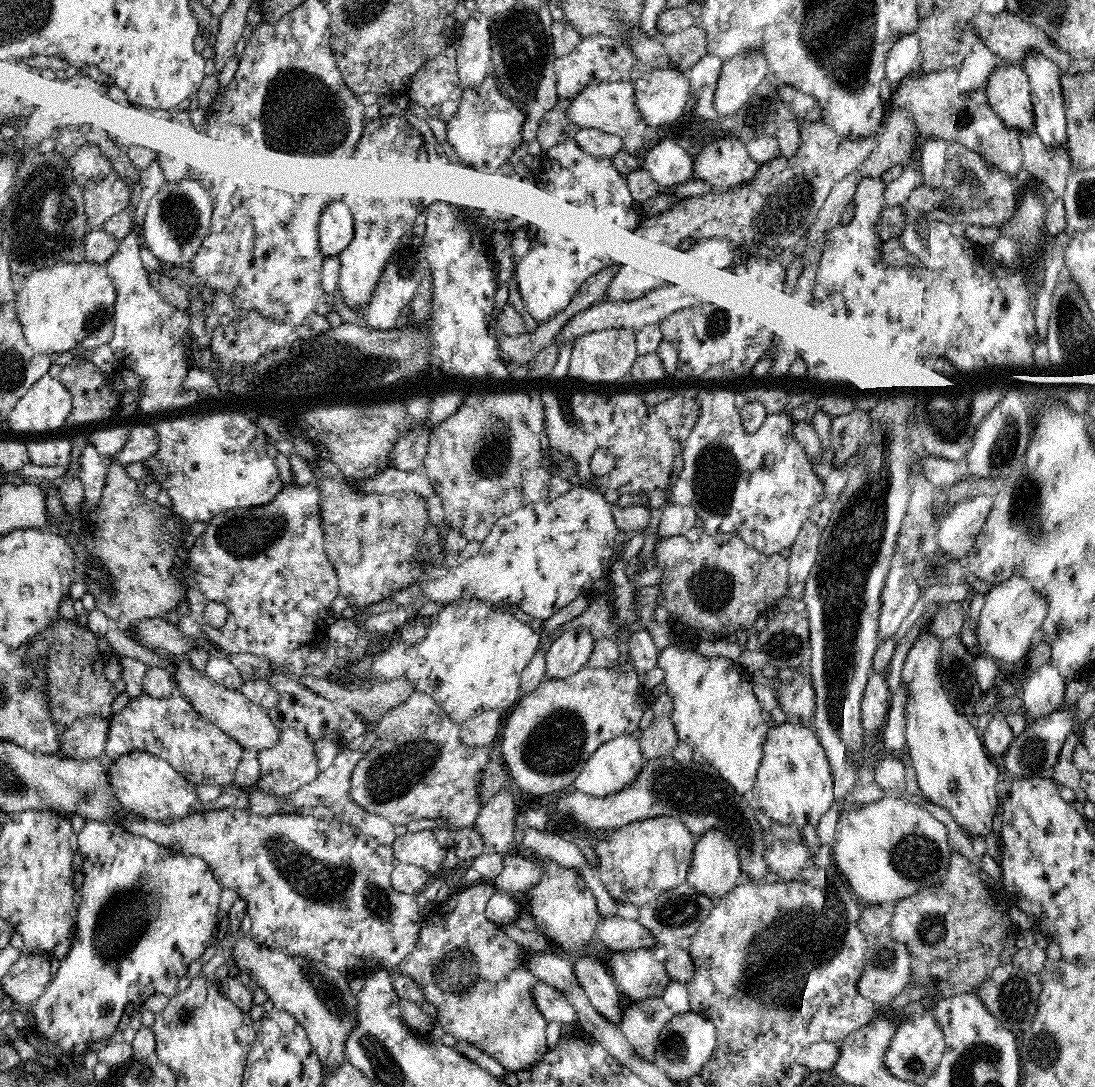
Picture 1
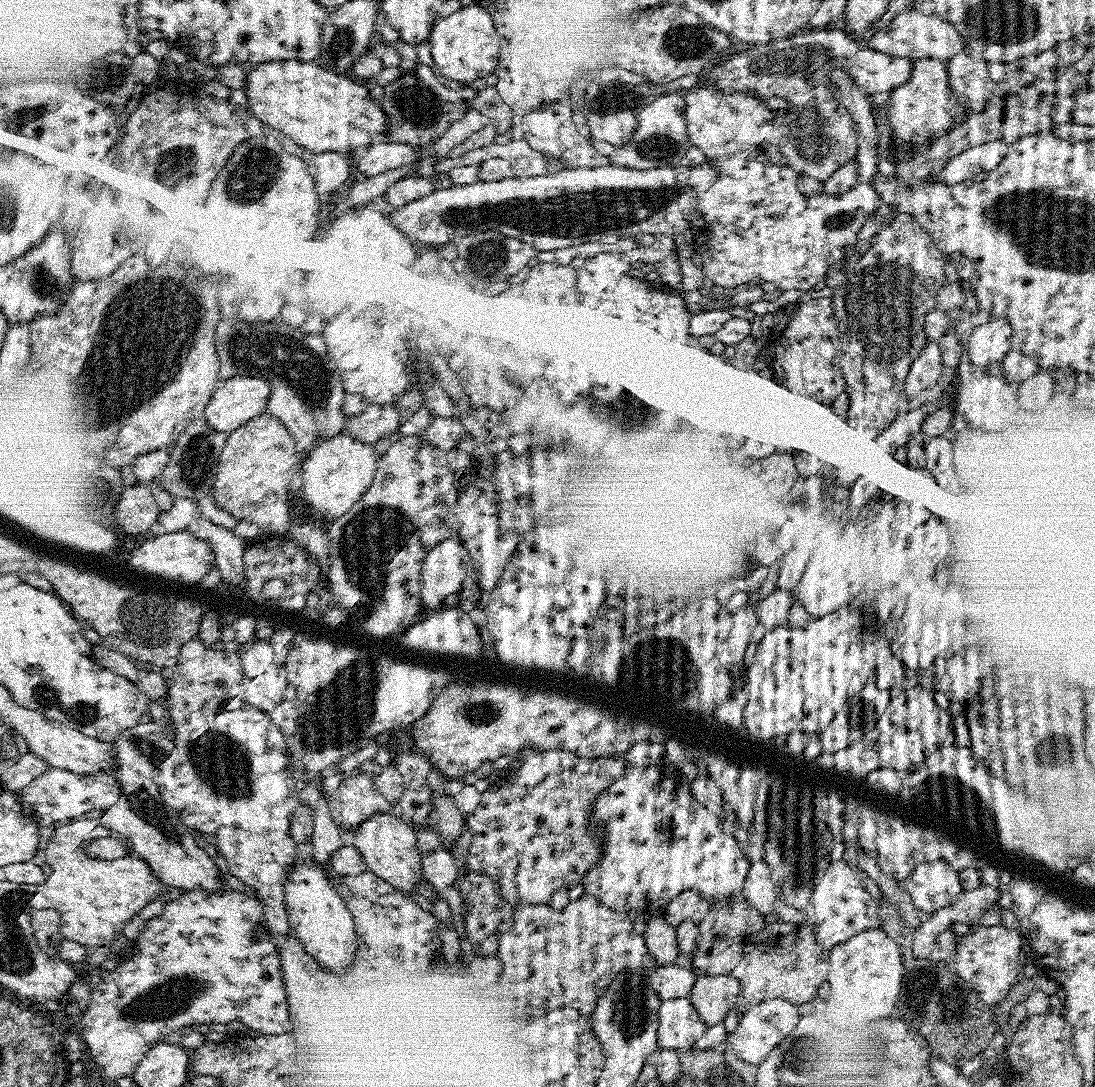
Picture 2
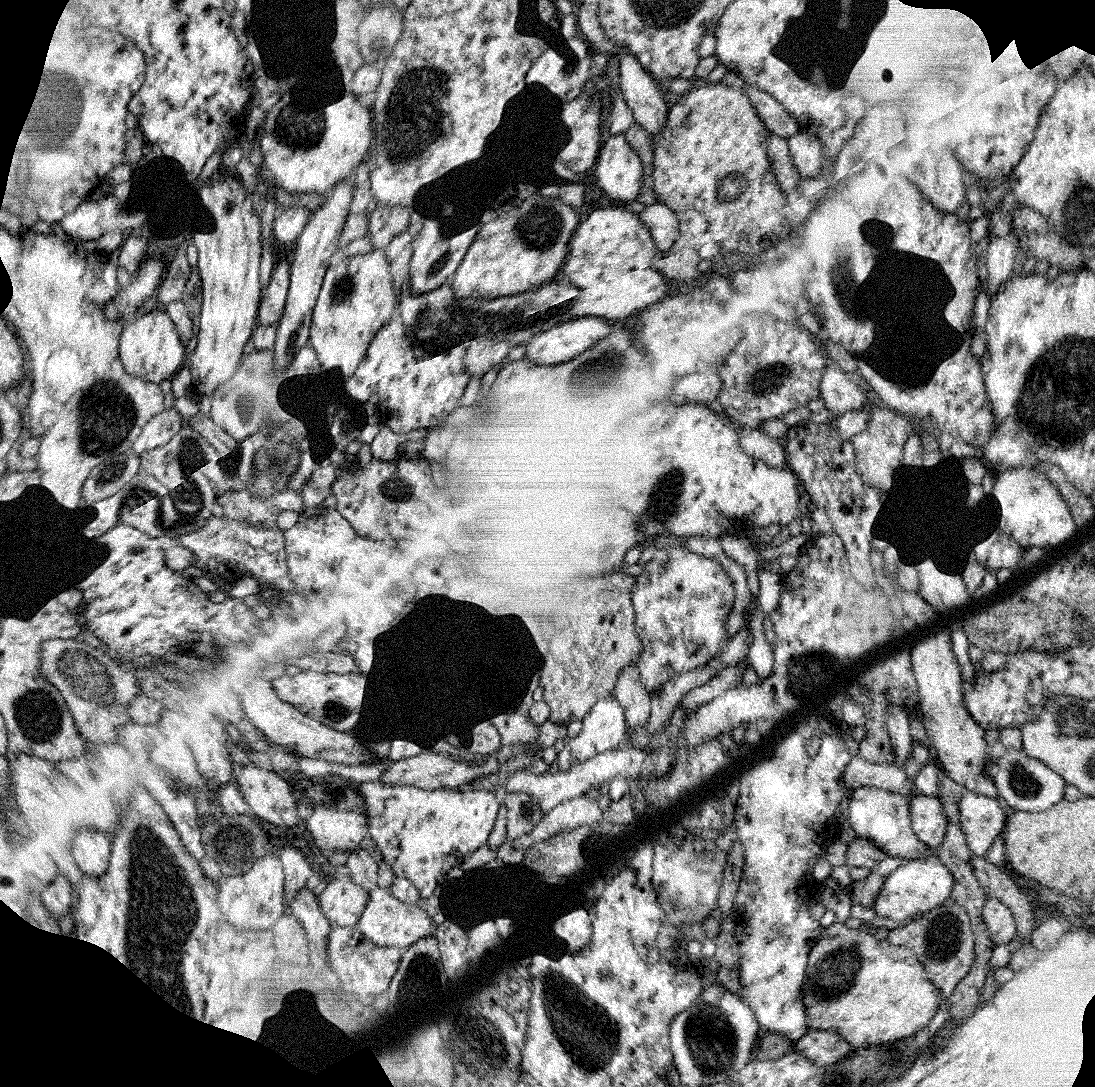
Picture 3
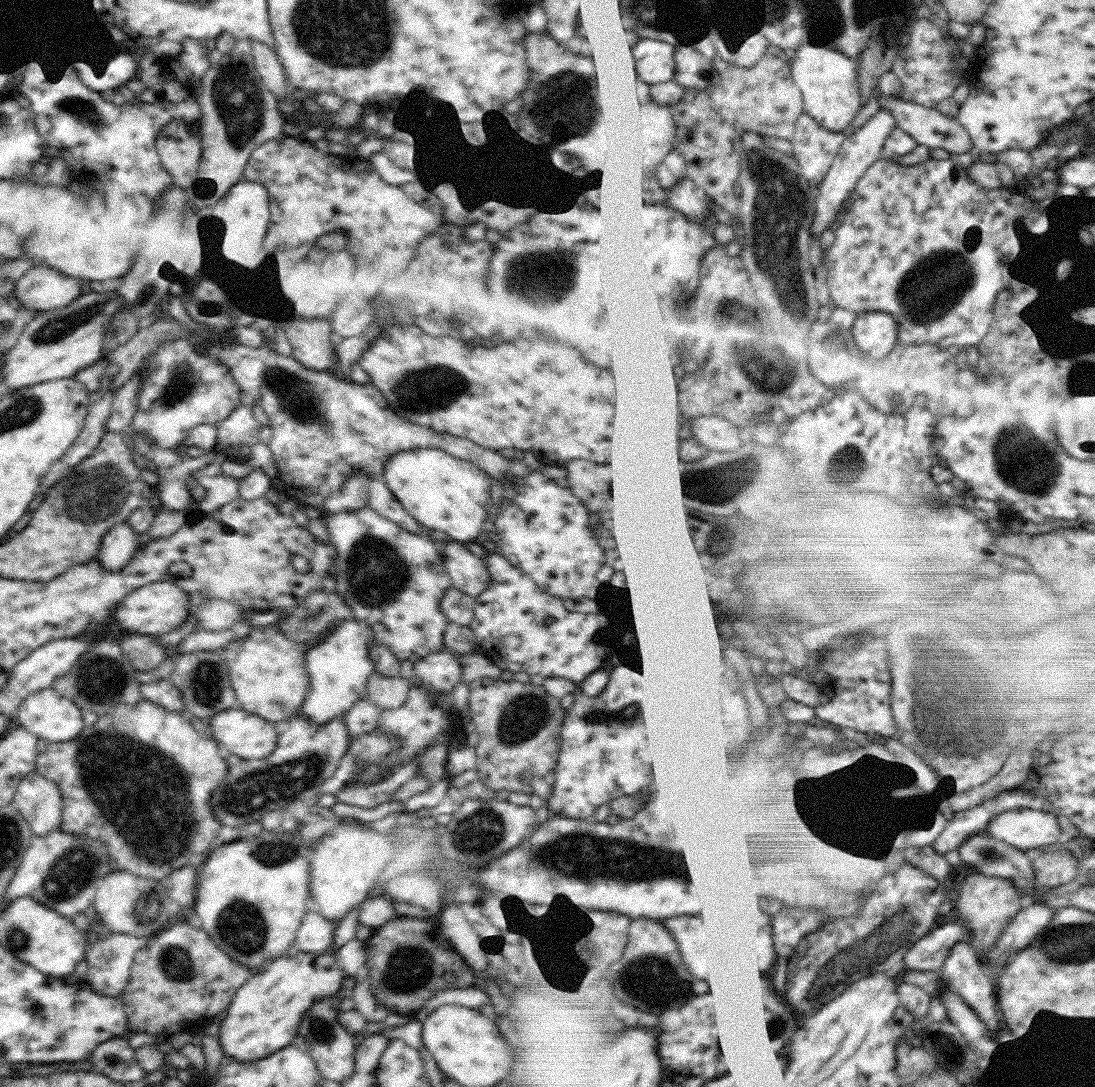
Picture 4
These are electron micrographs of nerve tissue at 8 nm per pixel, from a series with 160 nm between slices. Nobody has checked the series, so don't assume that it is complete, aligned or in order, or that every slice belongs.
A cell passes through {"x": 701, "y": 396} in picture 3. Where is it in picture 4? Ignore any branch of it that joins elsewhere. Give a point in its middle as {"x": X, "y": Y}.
{"x": 382, "y": 501}

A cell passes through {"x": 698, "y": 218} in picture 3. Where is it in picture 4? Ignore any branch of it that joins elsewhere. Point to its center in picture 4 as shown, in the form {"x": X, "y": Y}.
{"x": 104, "y": 490}

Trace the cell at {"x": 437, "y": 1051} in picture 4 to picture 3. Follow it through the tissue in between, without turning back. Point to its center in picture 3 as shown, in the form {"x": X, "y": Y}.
{"x": 153, "y": 349}

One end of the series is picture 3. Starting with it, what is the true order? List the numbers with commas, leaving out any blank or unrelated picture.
3, 1, 2, 4

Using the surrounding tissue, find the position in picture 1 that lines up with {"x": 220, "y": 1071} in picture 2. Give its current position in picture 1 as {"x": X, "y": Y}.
{"x": 32, "y": 913}

